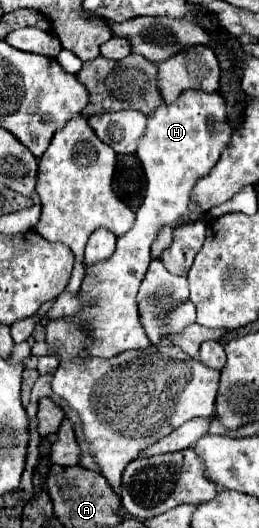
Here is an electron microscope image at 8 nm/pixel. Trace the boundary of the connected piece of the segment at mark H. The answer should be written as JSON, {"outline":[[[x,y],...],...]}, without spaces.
{"outline":[[[188,88],[180,92],[176,102],[162,102],[152,110],[136,150],[146,174],[144,202],[136,212],[134,226],[118,238],[116,252],[88,270],[88,276],[84,278],[84,288],[88,290],[88,296],[96,296],[96,304],[84,308],[76,320],[56,320],[56,324],[46,326],[46,342],[58,344],[56,354],[60,358],[112,358],[124,350],[150,346],[150,340],[140,328],[136,306],[136,294],[150,264],[150,246],[164,226],[178,228],[188,222],[206,220],[206,212],[202,216],[190,216],[192,190],[196,182],[216,166],[216,160],[220,160],[220,154],[228,148],[232,134],[234,128],[228,120],[226,100],[216,92]]]}

